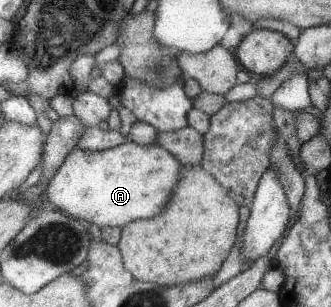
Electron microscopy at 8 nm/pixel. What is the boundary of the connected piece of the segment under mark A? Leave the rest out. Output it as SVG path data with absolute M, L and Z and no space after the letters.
M128 139L101 151L73 148L47 181L45 196L63 213L97 227L123 227L135 219L151 219L168 205L184 168L159 145L141 147Z

